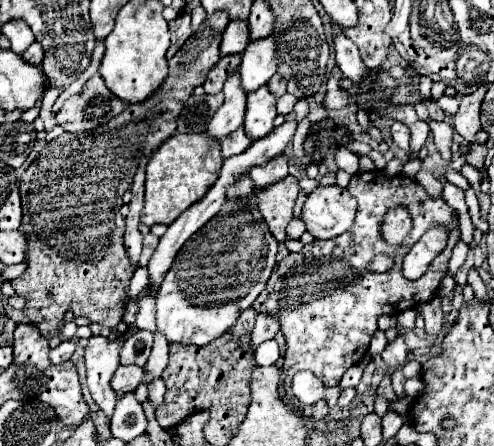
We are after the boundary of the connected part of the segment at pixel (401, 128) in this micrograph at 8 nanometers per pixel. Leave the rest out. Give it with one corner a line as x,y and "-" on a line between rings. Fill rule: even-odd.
394,122
394,124
392,124
392,140
407,154
410,153
410,128
408,128
408,126
404,126
404,124
400,124
400,122

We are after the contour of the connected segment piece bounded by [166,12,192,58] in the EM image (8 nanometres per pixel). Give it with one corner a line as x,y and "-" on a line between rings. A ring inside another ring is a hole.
188,12
180,14
176,20
170,22
170,34
172,34
172,46
166,52
168,58
172,58
192,34
192,30
190,30
190,14

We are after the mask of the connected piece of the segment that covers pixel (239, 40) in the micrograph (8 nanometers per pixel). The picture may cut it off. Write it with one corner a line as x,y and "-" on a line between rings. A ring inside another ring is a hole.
232,20
222,36
222,54
242,54
248,44
248,20

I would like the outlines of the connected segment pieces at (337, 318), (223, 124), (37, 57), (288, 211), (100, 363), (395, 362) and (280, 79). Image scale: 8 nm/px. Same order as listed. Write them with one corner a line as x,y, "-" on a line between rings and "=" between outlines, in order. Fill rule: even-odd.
382,170
358,172
352,176
348,184
348,192
358,200
358,214
356,214
354,228
350,228
348,232
332,240
314,240
312,244
306,244
300,254
290,254
292,274
274,272
264,292
254,302
256,312
278,314
280,330
284,332
288,342
286,360
282,368
284,380
286,380
284,382
286,400
298,406
304,416
308,416
308,410
310,410
310,416
312,412
316,412
316,416
312,416
316,420
324,418
324,416
318,416
318,412
326,404
304,406
296,398
290,398
292,376
300,370
312,370
322,380
324,386
328,388
336,386
344,376
344,372
350,366
358,364
366,354
370,338
378,330
376,320
380,314
392,314
392,308
396,312
404,312
436,296
436,288
440,286
440,276
444,276
444,272
448,270
452,248
460,240
460,232
456,228
456,218
452,208
448,208
448,204
442,198
430,198
416,180
404,174
386,176
-
392,208
406,208
412,218
412,232
404,238
404,244
398,244
396,248
392,248
390,244
384,244
380,236
384,214
-
438,224
444,224
452,230
446,250
430,264
428,272
422,278
414,282
402,278
402,258
428,228
-
378,252
388,252
396,260
394,266
384,274
374,274
366,270
366,264
-
324,260
332,264
320,264
-
312,264
318,264
318,266
312,266
=
236,72
228,76
222,92
226,96
224,104
216,110
208,124
208,134
216,140
222,140
230,132
234,132
242,124
246,112
246,92
240,88
240,76
236,76
=
32,44
24,54
22,54
24,60
28,60
28,64
34,64
34,66
40,66
42,64
42,58
44,58
44,50
40,44
=
286,176
284,180
272,184
270,188
258,192
258,208
278,242
286,238
286,226
292,220
292,208
298,198
298,180
294,176
=
118,336
114,340
108,338
90,338
88,348
84,352
86,358
86,370
88,370
88,388
92,394
92,400
100,406
100,410
110,418
118,400
118,394
112,392
110,380
116,372
118,354
124,344
124,336
=
396,336
392,342
388,342
388,346
384,348
382,352
382,360
386,362
388,368
398,368
404,364
406,360
406,354
408,354
408,348
406,348
406,342
402,336
=
278,74
272,76
270,82
268,82
268,88
274,92
276,98
284,96
284,94
286,94
286,80
284,80
284,76
278,76

